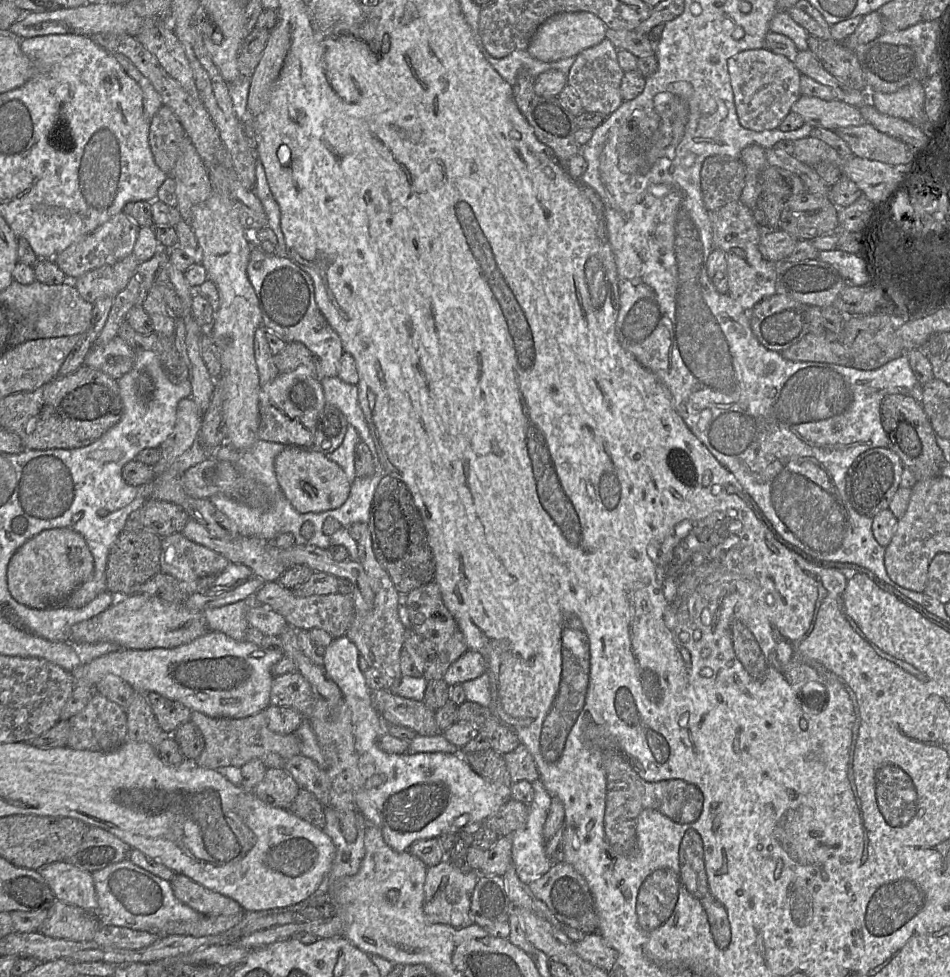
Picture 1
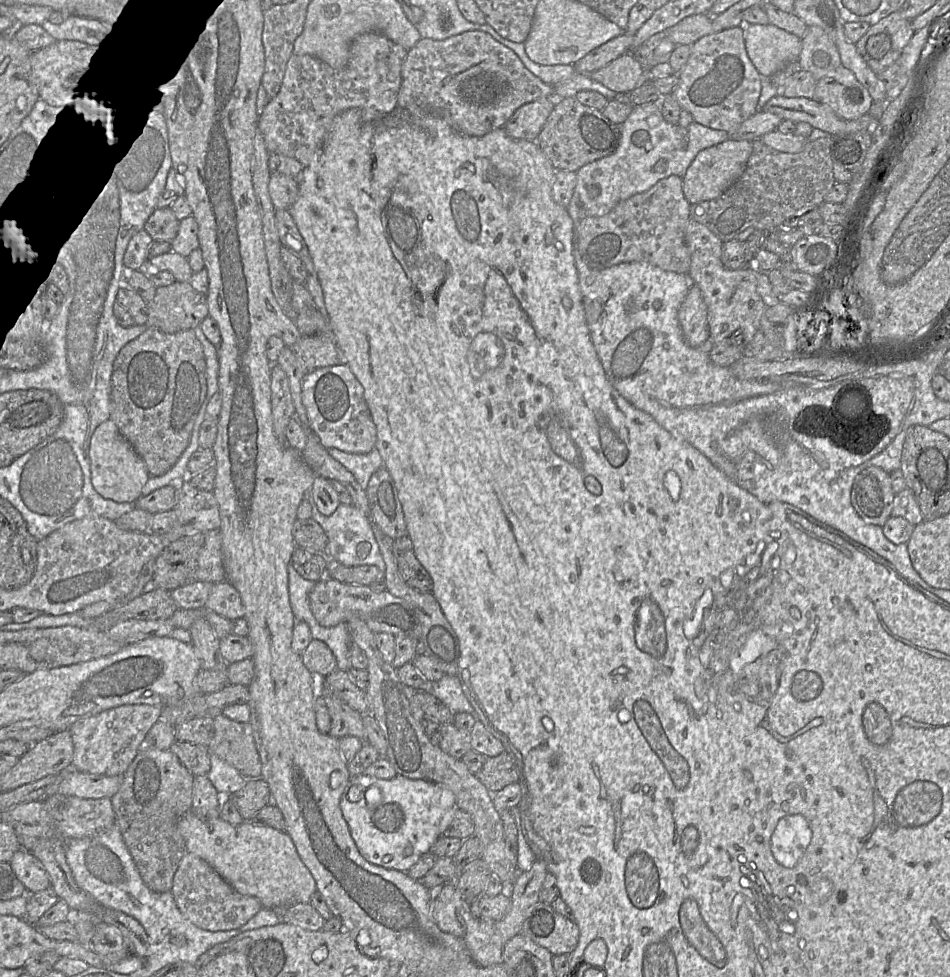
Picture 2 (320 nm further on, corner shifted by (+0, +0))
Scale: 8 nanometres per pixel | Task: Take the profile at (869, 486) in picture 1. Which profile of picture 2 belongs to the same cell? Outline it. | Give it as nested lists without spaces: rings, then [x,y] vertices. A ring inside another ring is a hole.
[[[870,466],[855,477],[851,503],[864,522],[882,527],[892,515],[895,495],[890,473]]]

